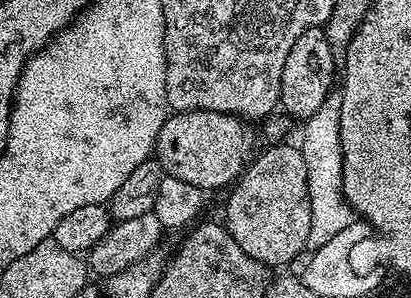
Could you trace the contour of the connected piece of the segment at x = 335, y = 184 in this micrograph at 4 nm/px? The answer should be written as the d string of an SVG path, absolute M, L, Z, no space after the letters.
M333 91L313 117L304 122L299 146L305 169L308 170L310 203L310 248L325 245L331 237L345 229L355 219L352 208L343 193L343 150L340 141L340 101L342 94Z

